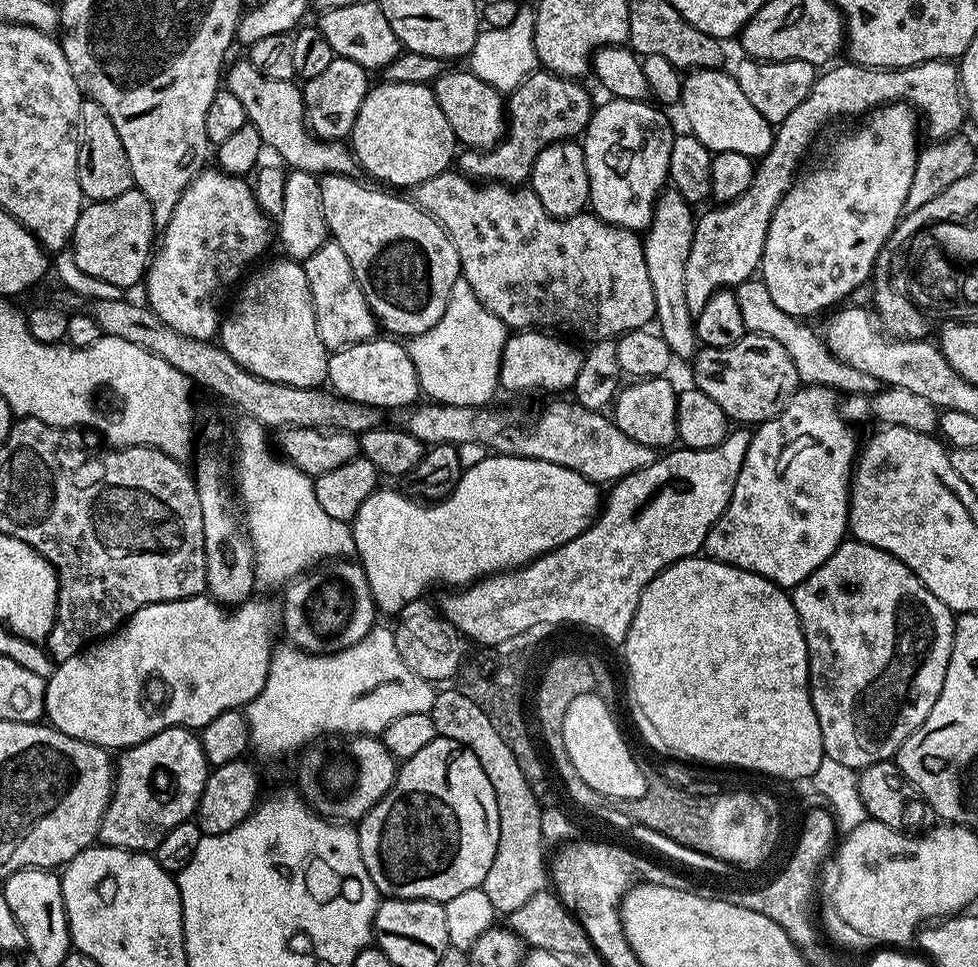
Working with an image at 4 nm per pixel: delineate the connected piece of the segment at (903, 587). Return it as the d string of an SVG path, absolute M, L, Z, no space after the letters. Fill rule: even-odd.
M845 539L844 543L814 570L803 582L797 584L790 592L794 602L794 610L798 610L798 618L802 622L802 634L806 638L808 651L808 689L814 706L814 714L818 714L818 726L822 726L822 746L824 755L843 766L859 770L874 762L892 760L896 751L926 722L930 710L934 710L934 702L938 702L938 694L942 694L942 686L946 678L946 666L950 662L950 650L954 642L956 621L954 614L916 577L901 560L891 556L886 550L878 550L861 540Z

